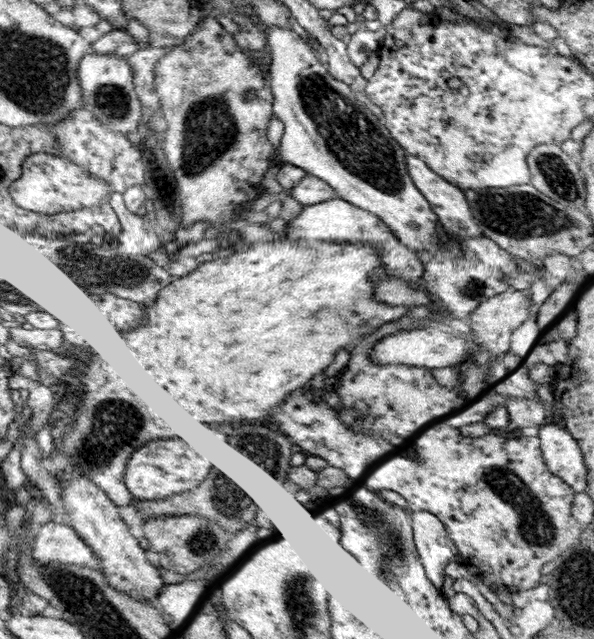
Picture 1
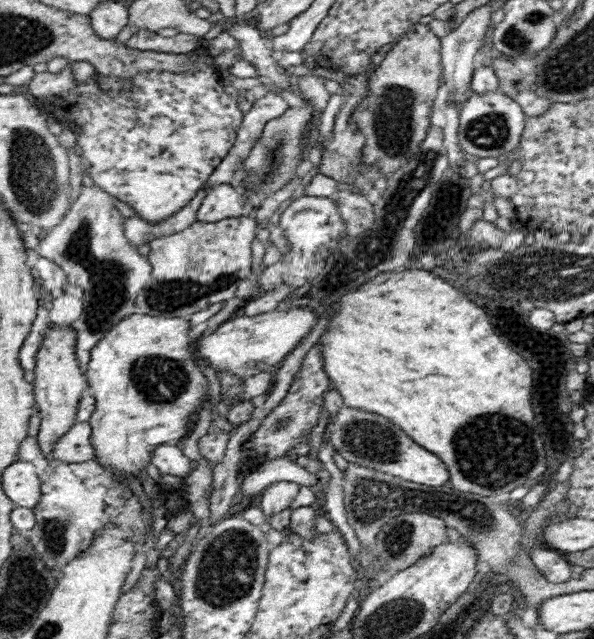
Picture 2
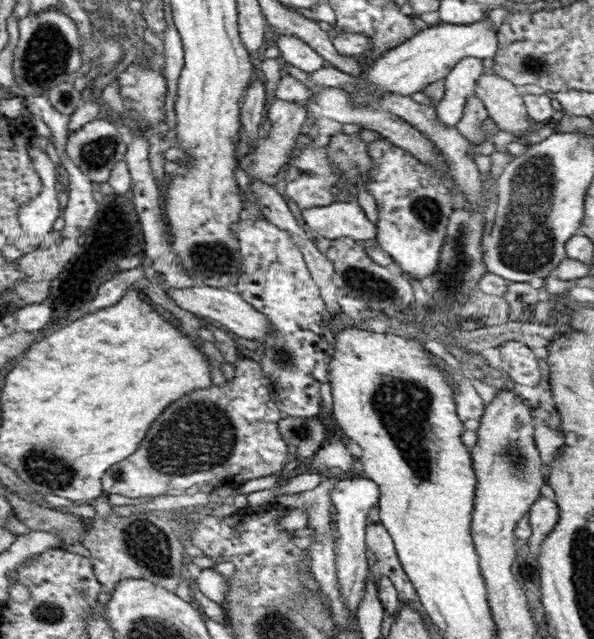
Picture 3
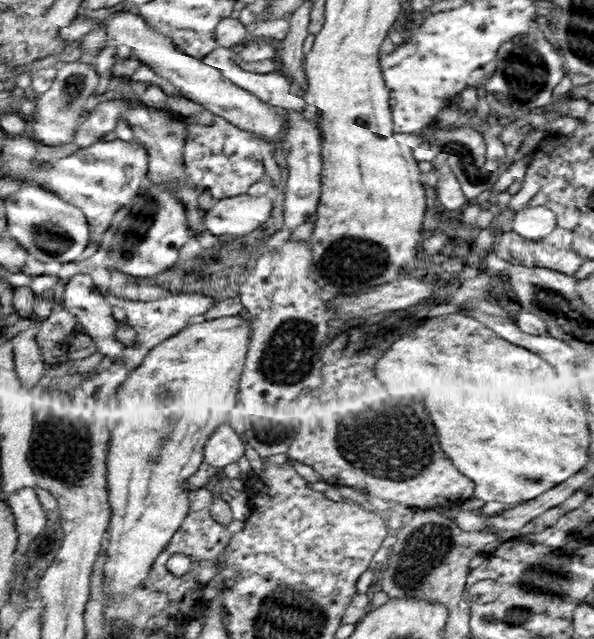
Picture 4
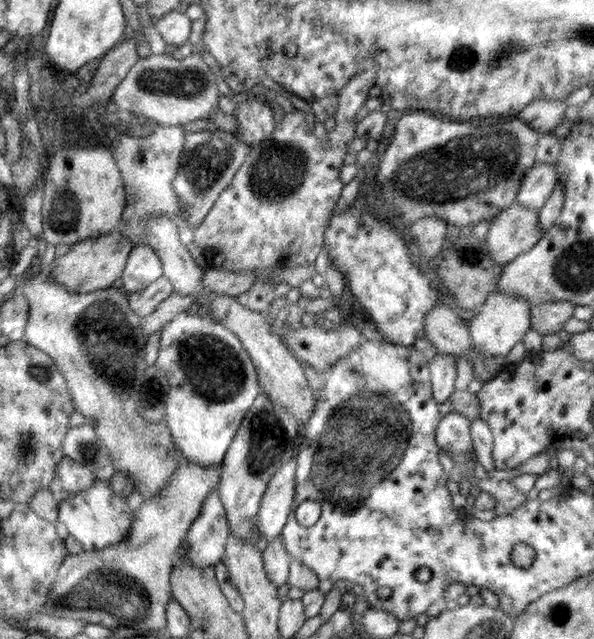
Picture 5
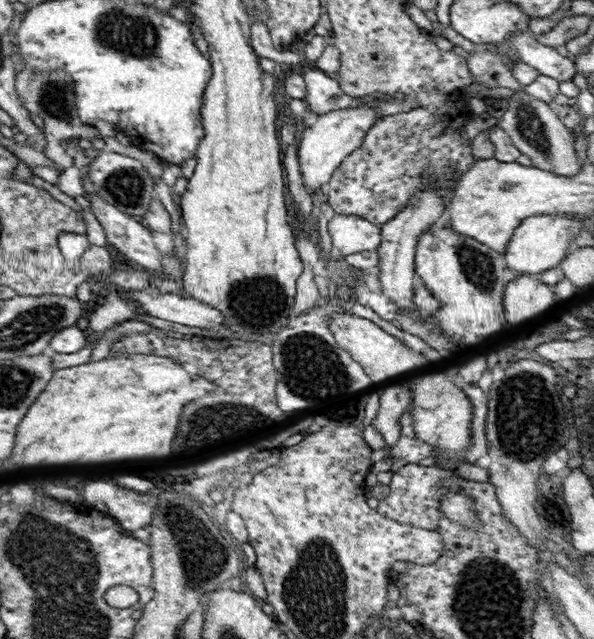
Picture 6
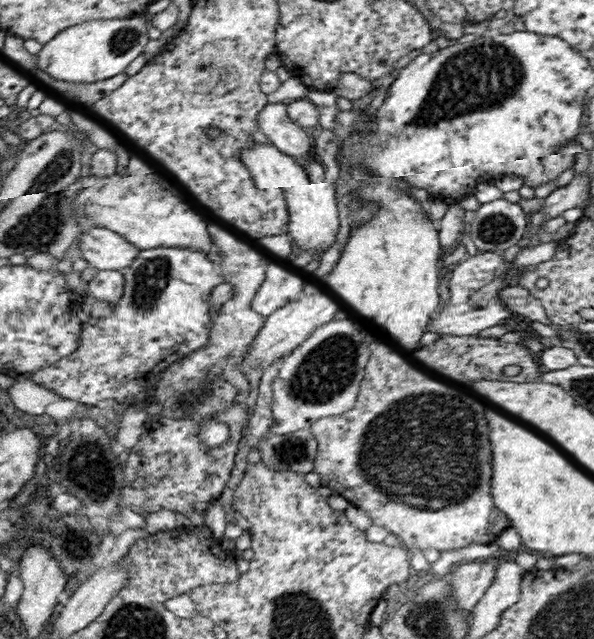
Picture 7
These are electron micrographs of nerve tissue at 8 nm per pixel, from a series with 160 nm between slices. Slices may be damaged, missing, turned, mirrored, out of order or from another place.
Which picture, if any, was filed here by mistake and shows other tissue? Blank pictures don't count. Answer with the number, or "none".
5

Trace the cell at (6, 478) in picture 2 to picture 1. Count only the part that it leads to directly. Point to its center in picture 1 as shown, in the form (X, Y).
(562, 456)

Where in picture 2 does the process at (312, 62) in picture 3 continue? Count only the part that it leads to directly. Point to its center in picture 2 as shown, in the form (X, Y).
(287, 3)

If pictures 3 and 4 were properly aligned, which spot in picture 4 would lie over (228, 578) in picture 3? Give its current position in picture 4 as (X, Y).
(338, 574)

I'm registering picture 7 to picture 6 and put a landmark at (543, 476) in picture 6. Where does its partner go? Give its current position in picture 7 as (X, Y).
(79, 523)

